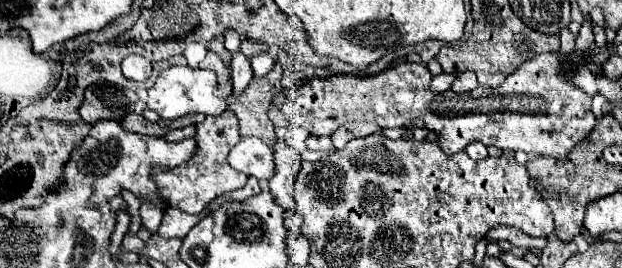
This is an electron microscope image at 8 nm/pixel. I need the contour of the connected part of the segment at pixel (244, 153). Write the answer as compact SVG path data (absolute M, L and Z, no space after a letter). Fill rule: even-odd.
M242 137L240 143L232 147L228 159L234 169L252 175L262 183L274 175L274 151L260 139Z

